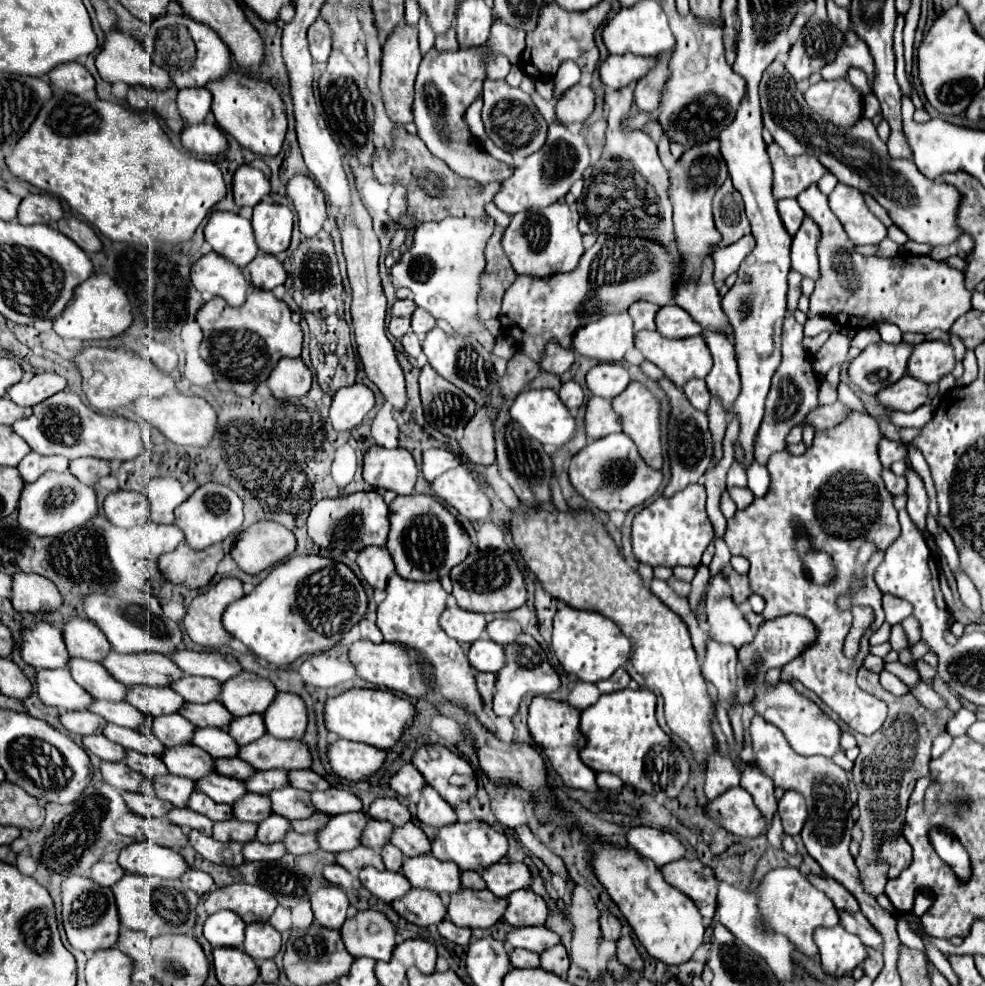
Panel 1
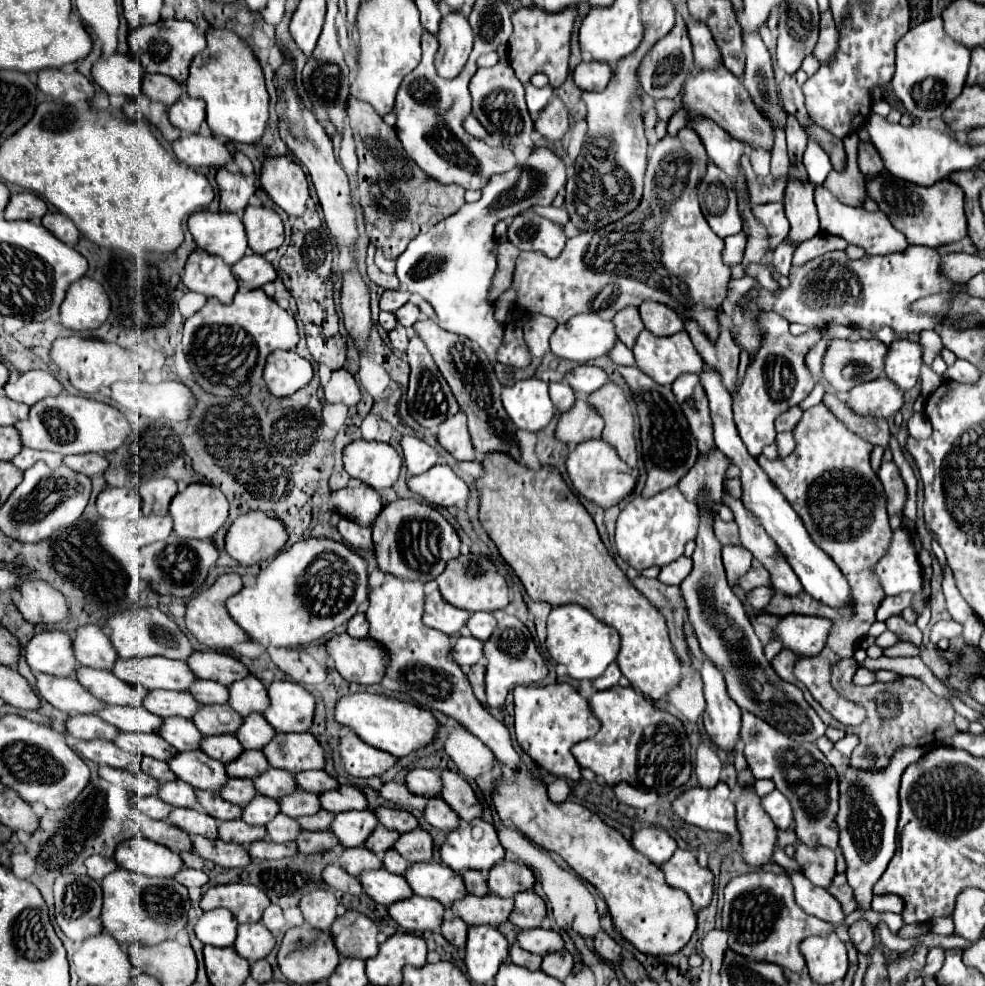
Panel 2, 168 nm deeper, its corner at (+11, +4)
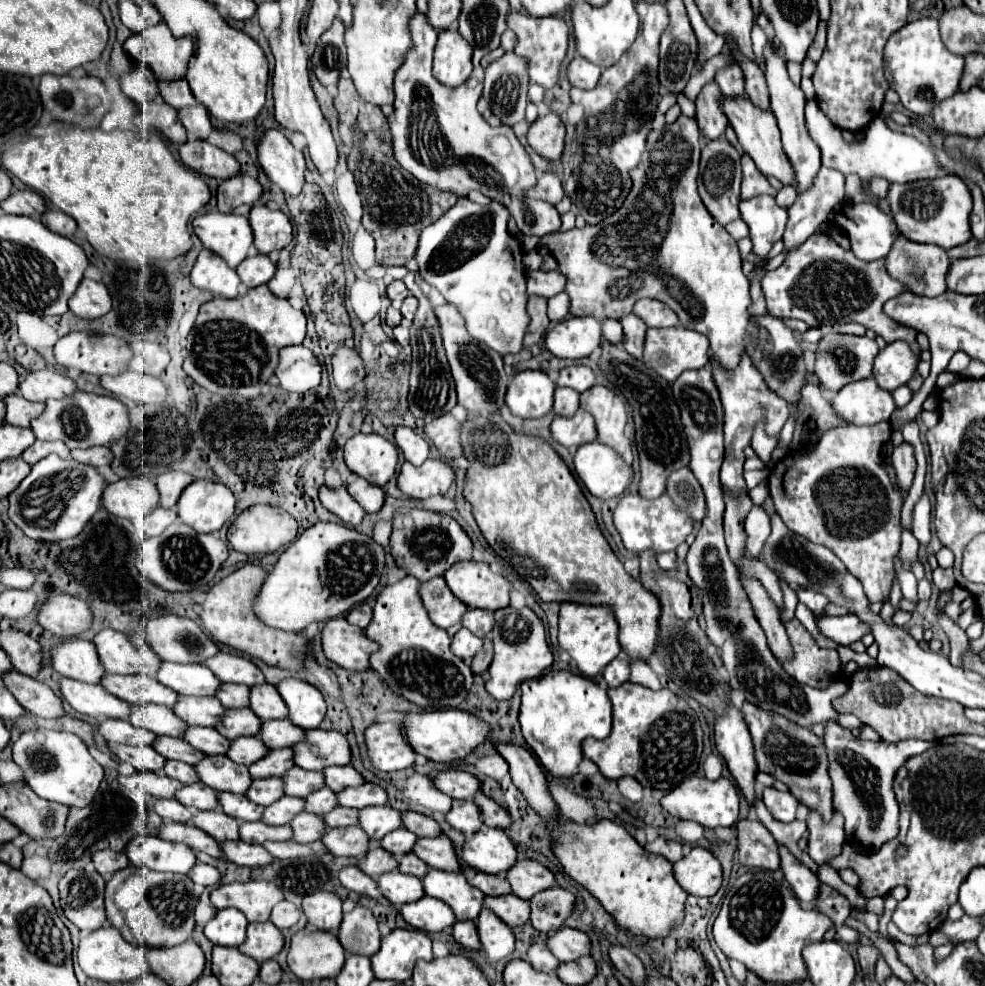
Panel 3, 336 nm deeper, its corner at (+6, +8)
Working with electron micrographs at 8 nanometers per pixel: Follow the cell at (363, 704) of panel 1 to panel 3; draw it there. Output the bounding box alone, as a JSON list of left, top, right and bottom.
[404,709,492,763]

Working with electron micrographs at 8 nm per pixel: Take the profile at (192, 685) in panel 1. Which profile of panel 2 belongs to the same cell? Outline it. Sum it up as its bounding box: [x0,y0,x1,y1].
[189,679,227,705]

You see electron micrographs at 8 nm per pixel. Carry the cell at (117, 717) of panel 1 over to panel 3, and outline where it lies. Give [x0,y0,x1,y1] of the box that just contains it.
[130,705,188,739]

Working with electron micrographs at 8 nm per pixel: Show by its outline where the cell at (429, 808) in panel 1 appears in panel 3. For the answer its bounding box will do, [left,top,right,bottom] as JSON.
[446,801,484,835]

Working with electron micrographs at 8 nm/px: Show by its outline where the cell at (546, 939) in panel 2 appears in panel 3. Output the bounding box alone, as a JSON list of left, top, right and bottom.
[546,927,592,961]

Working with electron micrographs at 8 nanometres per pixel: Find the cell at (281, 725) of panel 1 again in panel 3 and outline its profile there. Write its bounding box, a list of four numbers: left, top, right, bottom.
[278,677,326,729]

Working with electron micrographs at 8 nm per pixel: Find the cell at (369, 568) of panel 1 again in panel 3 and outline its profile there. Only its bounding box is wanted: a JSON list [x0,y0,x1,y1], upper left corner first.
[320,485,366,525]

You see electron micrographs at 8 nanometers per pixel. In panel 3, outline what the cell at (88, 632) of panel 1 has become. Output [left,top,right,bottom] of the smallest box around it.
[94,629,162,677]

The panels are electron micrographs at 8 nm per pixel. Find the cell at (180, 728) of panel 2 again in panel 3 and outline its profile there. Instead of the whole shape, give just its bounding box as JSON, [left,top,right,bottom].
[184,725,230,755]

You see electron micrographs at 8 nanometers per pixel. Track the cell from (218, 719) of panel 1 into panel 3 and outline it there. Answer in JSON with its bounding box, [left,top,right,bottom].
[218,709,262,739]

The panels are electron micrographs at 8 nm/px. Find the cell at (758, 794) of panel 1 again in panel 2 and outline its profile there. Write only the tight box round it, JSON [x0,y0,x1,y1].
[737,785,777,865]

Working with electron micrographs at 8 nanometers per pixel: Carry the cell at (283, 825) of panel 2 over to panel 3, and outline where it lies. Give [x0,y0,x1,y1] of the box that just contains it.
[290,813,326,843]

